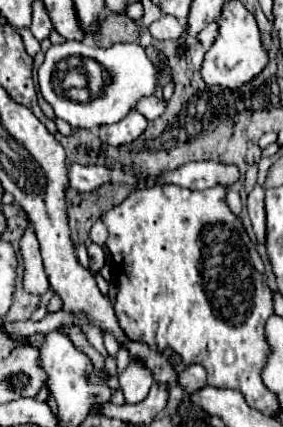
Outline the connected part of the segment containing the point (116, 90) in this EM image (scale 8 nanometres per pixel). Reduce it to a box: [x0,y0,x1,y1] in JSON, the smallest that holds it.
[38,42,158,130]

